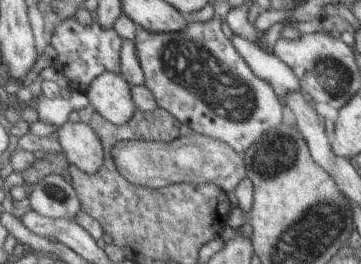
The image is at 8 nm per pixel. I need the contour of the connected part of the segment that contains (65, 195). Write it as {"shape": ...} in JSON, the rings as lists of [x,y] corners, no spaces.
{"shape":[[[44,176],[29,196],[31,209],[54,219],[74,219],[81,205],[72,184],[63,176]]]}

